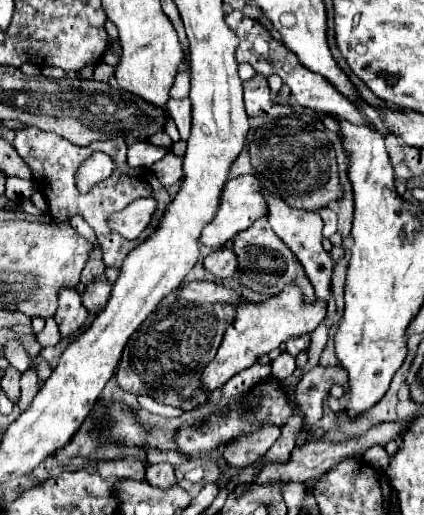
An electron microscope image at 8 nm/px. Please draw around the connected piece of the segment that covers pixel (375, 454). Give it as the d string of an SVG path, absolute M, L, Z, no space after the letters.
M372 446L362 458L364 458L372 468L378 468L378 470L388 468L388 462L390 462L390 456L388 456L388 452L386 452L384 446Z

